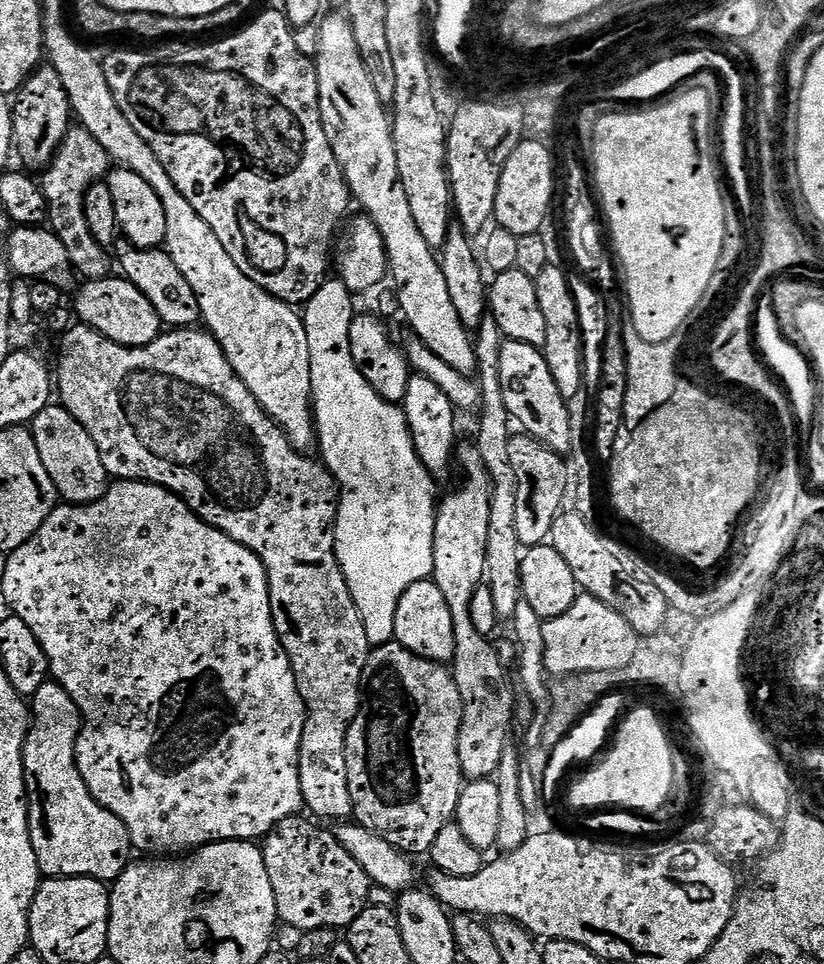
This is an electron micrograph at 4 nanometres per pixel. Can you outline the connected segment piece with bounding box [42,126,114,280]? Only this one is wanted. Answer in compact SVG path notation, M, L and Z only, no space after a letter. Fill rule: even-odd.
M72 126L51 164L42 172L42 187L48 207L47 223L56 236L62 238L62 246L66 246L66 252L70 254L73 269L84 280L107 280L114 272L114 260L109 249L103 248L94 234L90 234L90 226L86 222L86 194L90 186L101 183L109 171L106 150L102 150L94 134L85 128Z

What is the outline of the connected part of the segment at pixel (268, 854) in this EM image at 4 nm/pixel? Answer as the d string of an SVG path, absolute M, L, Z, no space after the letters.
M297 814L278 822L278 826L274 826L274 830L262 840L266 874L270 874L270 886L274 886L277 917L300 932L319 928L347 929L354 922L354 918L358 918L358 914L362 914L362 910L369 907L368 895L373 886L372 880L366 870L358 866L358 862L354 862L354 857L346 851L346 846L342 846L335 831L327 832L326 829L319 828L324 826L311 819L303 820L302 817L303 815Z

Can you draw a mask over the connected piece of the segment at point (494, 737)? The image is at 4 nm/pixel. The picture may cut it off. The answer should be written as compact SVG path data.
M472 442L461 443L457 447L454 453L454 468L455 471L460 471L461 484L445 500L443 497L438 504L434 526L434 570L430 579L438 586L438 590L442 590L442 598L446 598L446 607L450 609L450 618L454 622L454 658L450 661L450 671L458 686L458 694L462 694L464 707L464 725L458 738L458 762L469 781L486 780L495 777L498 764L502 762L502 754L510 746L508 735L512 732L514 709L518 700L512 697L512 688L508 685L509 669L498 660L493 641L478 634L474 621L470 618L470 602L474 598L474 590L478 590L485 583L488 571L486 542L490 542L492 506L490 470L486 470L486 462L482 462L482 454Z

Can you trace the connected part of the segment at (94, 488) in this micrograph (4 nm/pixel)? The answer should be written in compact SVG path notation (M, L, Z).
M52 402L33 418L30 427L34 446L38 446L38 454L42 457L42 466L46 466L46 474L50 474L50 482L54 482L56 495L61 501L89 504L104 496L110 477L106 466L102 466L102 454L98 454L94 438L86 434L86 426L82 426L74 414Z

